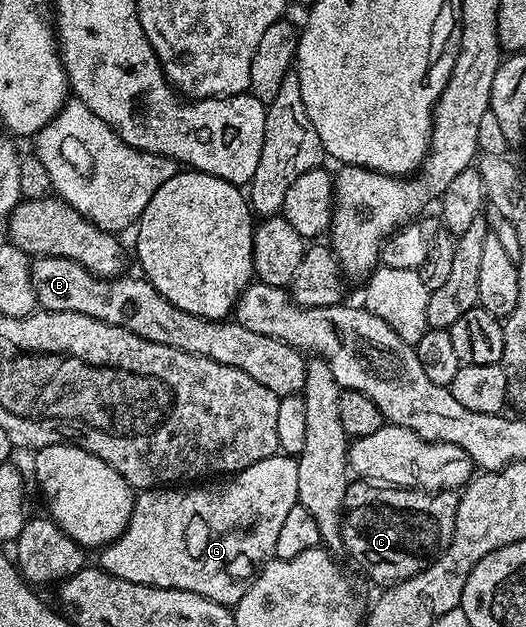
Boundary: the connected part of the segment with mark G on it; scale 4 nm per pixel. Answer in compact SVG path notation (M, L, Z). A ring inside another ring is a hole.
M281 453L272 457L264 457L264 461L256 461L256 465L248 465L248 469L231 474L227 483L214 481L211 487L182 487L183 485L167 485L161 489L146 489L134 500L132 515L124 533L120 533L118 539L101 548L100 566L102 570L110 575L120 577L124 581L132 581L140 585L149 587L163 587L164 589L180 589L188 593L200 593L200 597L208 597L208 601L225 603L227 605L237 605L240 597L244 597L246 588L250 586L250 580L258 574L263 563L267 562L274 555L276 549L276 536L280 534L280 528L287 513L293 507L298 506L298 490L296 484L298 480L298 461L293 455L283 455Z

